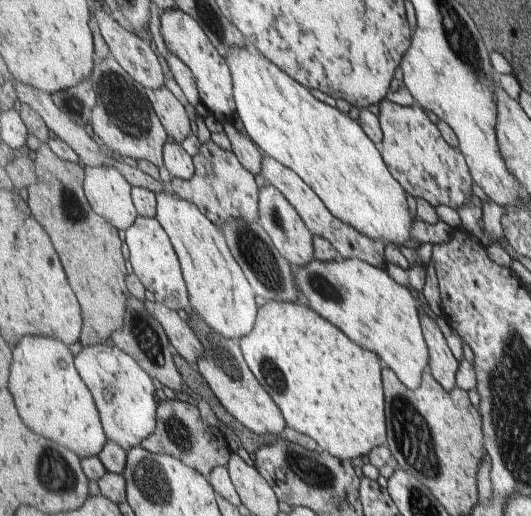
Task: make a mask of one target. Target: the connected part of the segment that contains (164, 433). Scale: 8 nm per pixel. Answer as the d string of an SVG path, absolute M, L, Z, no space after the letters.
M165 400L158 405L158 427L150 439L143 439L141 447L154 452L155 455L170 454L181 459L187 466L192 466L207 479L211 471L219 465L229 465L232 451L225 436L217 428L207 425L197 405L185 401Z

